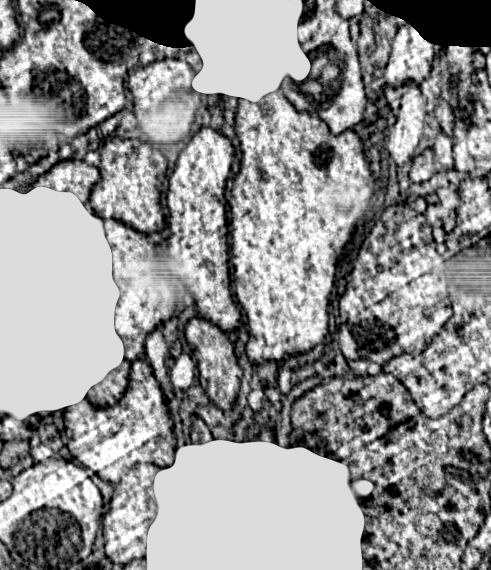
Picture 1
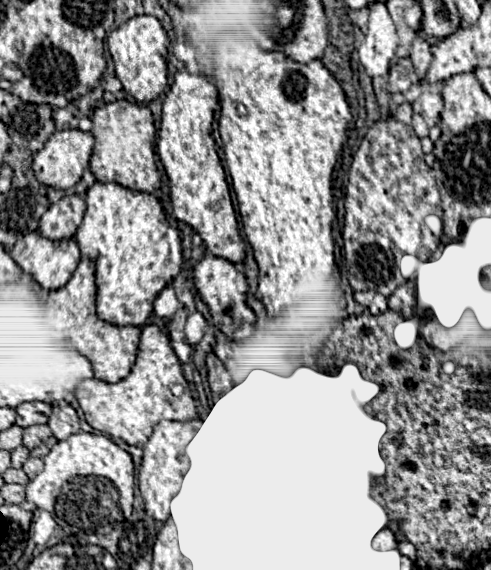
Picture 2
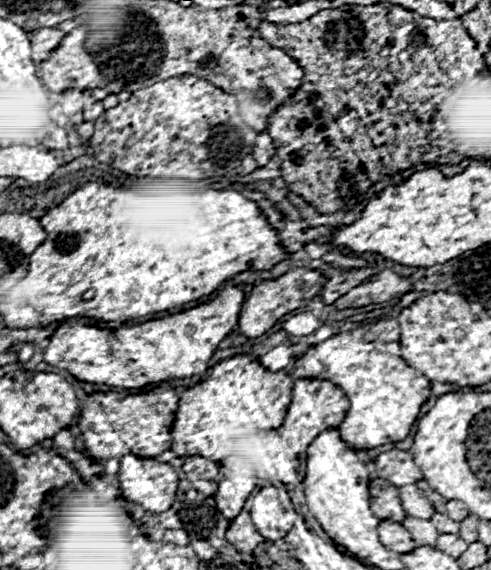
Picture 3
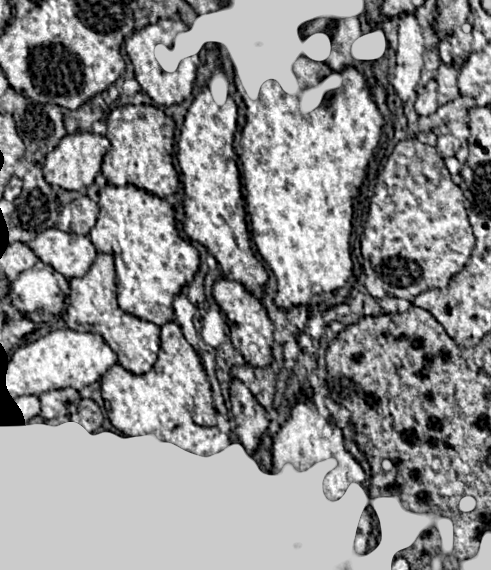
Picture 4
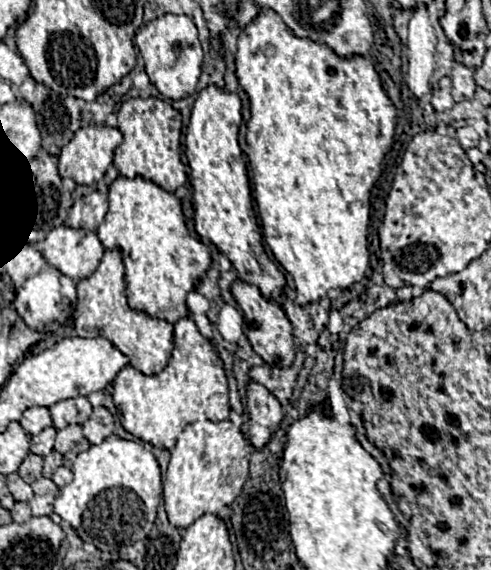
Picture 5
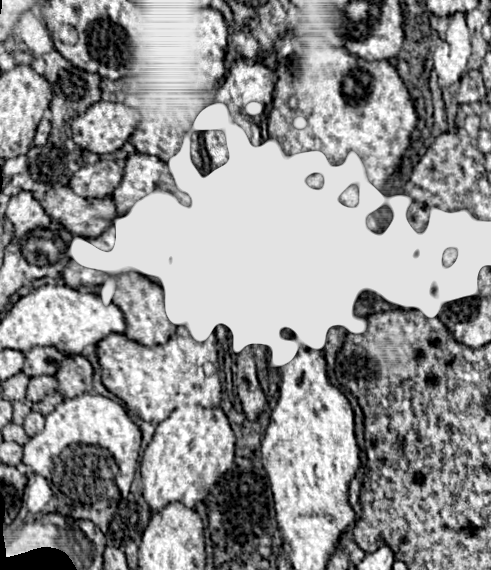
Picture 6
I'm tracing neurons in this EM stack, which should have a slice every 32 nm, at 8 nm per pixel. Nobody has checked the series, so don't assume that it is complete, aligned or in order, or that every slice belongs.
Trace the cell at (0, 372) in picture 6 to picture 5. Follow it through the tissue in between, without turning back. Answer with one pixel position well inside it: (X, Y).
(35, 420)

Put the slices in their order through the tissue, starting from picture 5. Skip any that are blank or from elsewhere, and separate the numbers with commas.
5, 4, 1, 3, 2, 6

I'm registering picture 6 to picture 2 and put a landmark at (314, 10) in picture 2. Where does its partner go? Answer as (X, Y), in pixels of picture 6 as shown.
(394, 8)

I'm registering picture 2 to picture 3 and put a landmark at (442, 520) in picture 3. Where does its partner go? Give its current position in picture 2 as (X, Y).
(23, 454)

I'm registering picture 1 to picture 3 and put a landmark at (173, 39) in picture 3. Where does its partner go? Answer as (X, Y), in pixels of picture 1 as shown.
(486, 303)

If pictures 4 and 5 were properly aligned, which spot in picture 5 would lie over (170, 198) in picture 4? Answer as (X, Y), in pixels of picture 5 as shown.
(177, 192)

